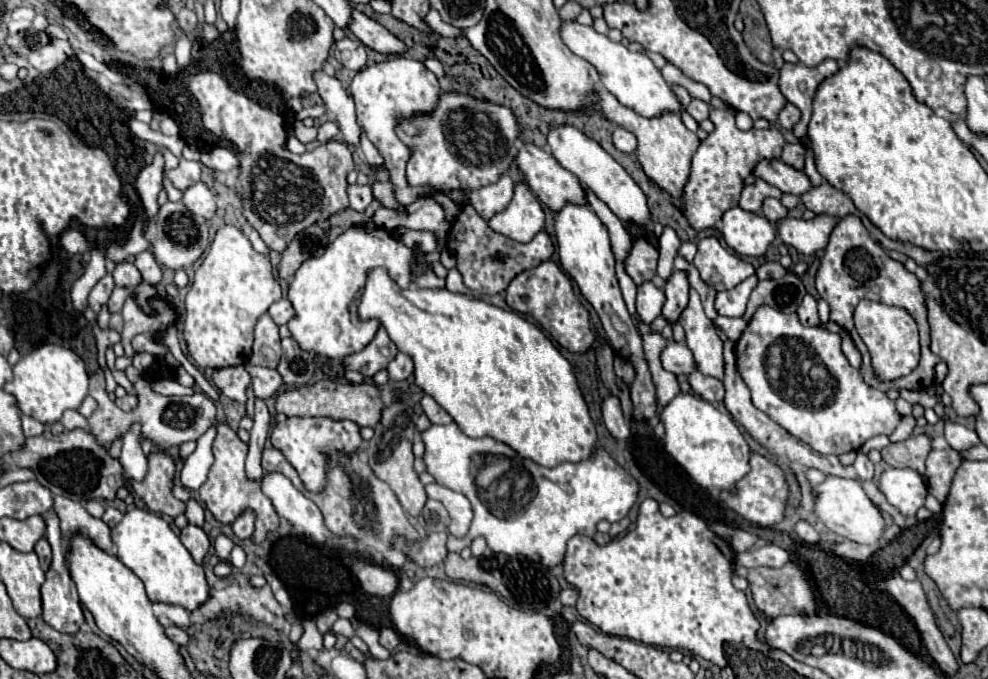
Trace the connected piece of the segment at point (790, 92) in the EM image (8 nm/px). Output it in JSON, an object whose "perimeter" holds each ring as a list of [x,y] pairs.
{"perimeter":[[[834,59],[822,61],[818,67],[806,67],[802,63],[784,63],[784,67],[780,69],[780,91],[792,105],[796,105],[802,111],[800,123],[792,129],[796,137],[804,137],[808,129],[812,117],[812,101],[818,85],[834,73],[838,73],[838,63]]]}

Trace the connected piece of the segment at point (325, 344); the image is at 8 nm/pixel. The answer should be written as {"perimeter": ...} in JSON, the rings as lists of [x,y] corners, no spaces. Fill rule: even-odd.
{"perimeter":[[[354,225],[354,227],[350,227],[346,233],[336,237],[336,241],[324,251],[324,255],[304,261],[302,267],[294,273],[294,277],[290,281],[290,291],[288,291],[288,299],[296,311],[296,319],[292,319],[288,323],[292,337],[298,341],[298,345],[304,351],[314,351],[314,353],[326,355],[330,359],[346,357],[346,355],[352,355],[352,353],[364,349],[374,339],[374,335],[380,327],[378,319],[362,321],[358,317],[360,291],[366,285],[368,273],[374,267],[384,267],[388,271],[388,275],[392,277],[392,281],[396,281],[396,285],[400,285],[400,289],[408,289],[408,285],[412,283],[412,261],[414,261],[414,251],[410,247],[406,247],[400,239],[396,239],[388,229],[378,227],[378,225],[372,225],[372,227]]]}

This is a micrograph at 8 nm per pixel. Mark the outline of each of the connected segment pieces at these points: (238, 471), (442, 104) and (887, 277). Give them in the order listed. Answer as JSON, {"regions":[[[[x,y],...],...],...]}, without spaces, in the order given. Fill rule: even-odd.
{"regions":[[[[222,423],[218,427],[218,435],[216,435],[212,451],[214,451],[214,465],[210,467],[206,483],[200,487],[200,499],[206,503],[206,507],[212,511],[212,515],[218,521],[222,521],[222,523],[232,523],[246,507],[254,509],[254,513],[256,513],[254,541],[262,541],[268,535],[268,531],[276,529],[276,525],[278,525],[278,513],[274,511],[274,507],[268,501],[268,497],[262,495],[260,483],[252,485],[252,481],[246,479],[244,461],[246,461],[248,445],[242,443],[238,439],[238,435],[226,423]]],[[[442,91],[430,113],[398,117],[396,133],[410,149],[408,185],[430,187],[432,191],[474,191],[496,183],[508,171],[522,145],[522,127],[512,109],[460,91]]],[[[848,215],[842,217],[832,235],[830,235],[830,243],[826,247],[826,253],[820,261],[820,267],[816,271],[816,289],[818,295],[830,305],[830,321],[838,323],[842,329],[846,329],[856,345],[856,349],[862,353],[862,365],[860,365],[860,375],[864,379],[866,385],[880,389],[880,391],[888,391],[888,389],[912,389],[912,391],[924,391],[934,383],[934,367],[936,363],[940,363],[940,359],[930,351],[930,331],[928,331],[928,319],[926,319],[926,293],[922,291],[922,283],[918,281],[918,277],[910,271],[906,271],[906,267],[894,259],[890,259],[886,255],[886,251],[870,239],[866,227],[862,225],[862,221],[856,215]],[[862,299],[870,299],[870,301],[878,301],[890,307],[902,307],[906,309],[918,329],[920,329],[920,347],[922,347],[922,355],[920,355],[920,363],[918,367],[908,375],[902,377],[900,381],[890,381],[890,383],[882,383],[876,381],[872,369],[870,369],[870,357],[868,357],[868,349],[862,343],[862,339],[858,337],[856,329],[854,329],[854,309],[858,305],[858,301]]]]}

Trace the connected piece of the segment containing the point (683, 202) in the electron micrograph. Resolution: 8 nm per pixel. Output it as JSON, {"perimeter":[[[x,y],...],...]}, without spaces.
{"perimeter":[[[710,109],[710,121],[714,123],[714,131],[700,143],[692,159],[692,173],[684,189],[684,197],[678,201],[694,229],[714,227],[724,211],[732,209],[732,205],[738,205],[744,179],[752,173],[754,165],[762,159],[780,157],[786,144],[776,127],[740,131],[734,123],[734,115],[722,109]]]}

